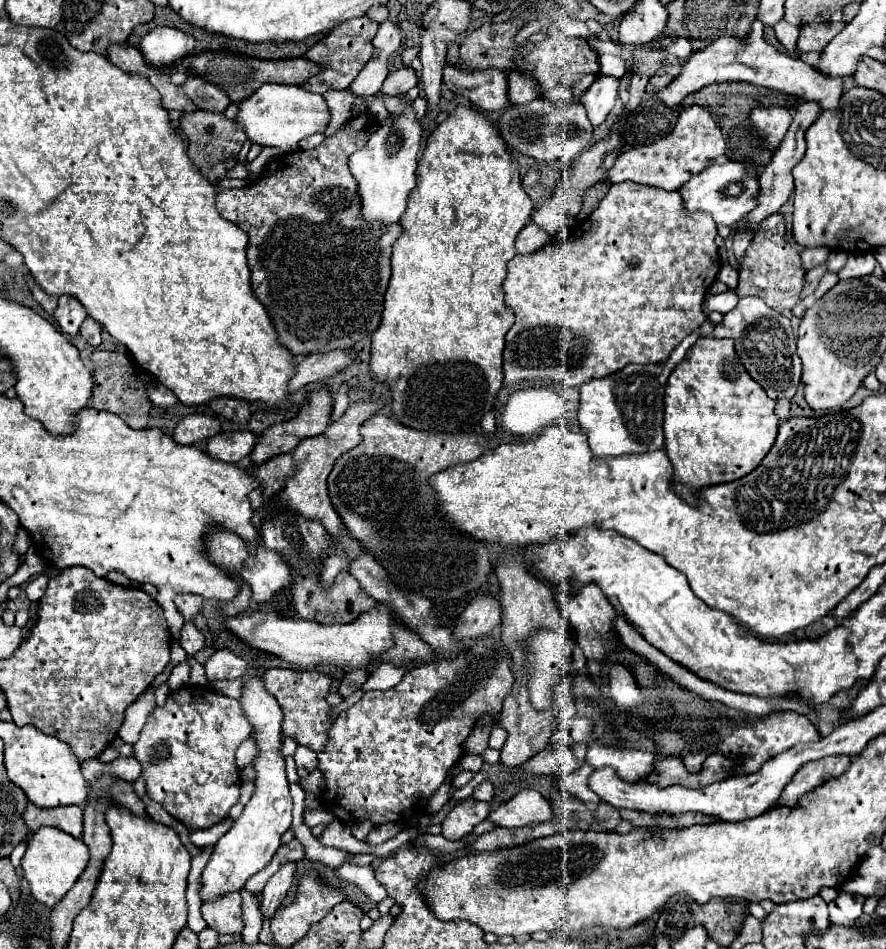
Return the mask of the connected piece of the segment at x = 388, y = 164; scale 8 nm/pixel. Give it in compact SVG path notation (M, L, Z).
M407 105L403 107L401 113L397 113L393 125L381 125L367 141L367 145L349 157L351 175L355 177L359 187L357 193L361 199L361 211L359 211L361 219L369 223L377 221L381 225L393 225L399 221L407 205L407 195L415 187L415 169L417 169L421 133L423 129L415 119L415 111L411 105Z

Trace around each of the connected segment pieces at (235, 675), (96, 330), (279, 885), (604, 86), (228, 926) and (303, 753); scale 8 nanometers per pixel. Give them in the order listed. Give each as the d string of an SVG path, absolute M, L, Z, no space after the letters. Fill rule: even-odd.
M217 649L207 661L205 661L205 671L209 681L219 681L219 679L239 679L247 669L247 663L229 653L227 649Z
M87 317L87 319L83 321L83 325L81 325L81 335L87 339L89 345L97 347L97 345L101 343L101 325L99 325L95 319Z
M285 861L285 863L281 863L279 871L267 881L267 885L263 889L263 913L267 917L273 917L273 913L285 899L289 887L293 883L295 871L297 871L297 861Z
M599 75L597 81L589 87L589 93L585 93L585 97L581 97L581 103L587 109L587 117L593 123L593 127L601 125L609 111L615 105L617 93L619 93L619 77L611 77L611 75Z
M227 893L213 901L203 901L203 919L219 933L241 933L241 897L239 893Z
M299 745L293 757L295 757L295 763L297 763L297 767L303 767L303 769L307 769L309 773L313 773L313 771L317 769L317 757L315 757L315 751L311 751L309 747L305 747L305 745Z

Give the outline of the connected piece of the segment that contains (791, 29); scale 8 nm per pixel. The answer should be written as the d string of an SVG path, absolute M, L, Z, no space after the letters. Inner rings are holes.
M785 19L779 21L774 27L775 35L785 49L797 49L797 37L799 29L795 25L789 25Z

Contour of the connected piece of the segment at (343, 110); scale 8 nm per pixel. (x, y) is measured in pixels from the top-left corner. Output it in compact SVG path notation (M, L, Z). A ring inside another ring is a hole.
M329 89L327 93L323 93L323 99L327 101L327 107L331 111L331 121L335 123L325 129L325 135L333 135L335 129L351 119L351 105L355 97L357 95L351 93L351 89Z

